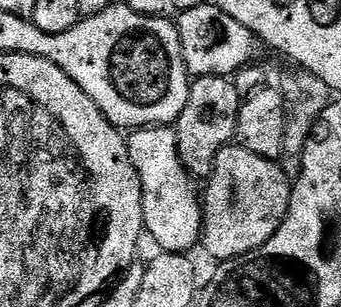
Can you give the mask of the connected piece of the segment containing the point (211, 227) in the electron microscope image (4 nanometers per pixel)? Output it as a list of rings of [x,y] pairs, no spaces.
[[[231,143],[216,155],[214,169],[205,182],[206,193],[201,198],[202,203],[202,239],[201,244],[215,257],[215,262],[231,261],[234,257],[244,255],[248,251],[256,251],[280,227],[284,215],[288,211],[291,178],[286,176],[278,161],[269,161],[260,155],[252,155],[252,151],[243,149],[237,143]]]

